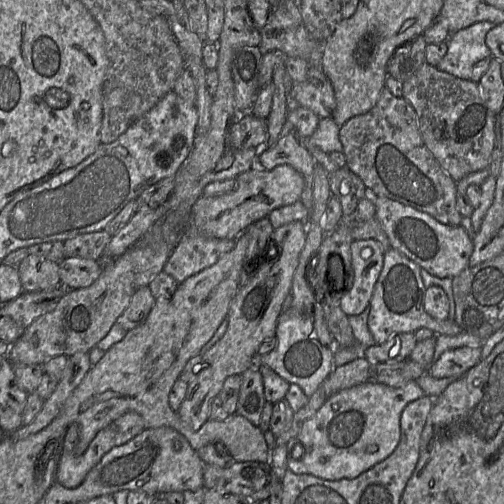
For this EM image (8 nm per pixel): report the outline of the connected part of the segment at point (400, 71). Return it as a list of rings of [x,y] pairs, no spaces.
[[[421,34],[399,46],[387,62],[387,75],[402,83],[411,78],[426,62],[427,45]]]

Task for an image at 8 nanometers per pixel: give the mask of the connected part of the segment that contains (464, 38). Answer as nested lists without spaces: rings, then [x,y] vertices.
[[[482,21],[452,33],[446,41],[447,53],[436,68],[457,78],[470,80],[473,66],[492,58],[485,37],[495,25],[498,24]]]

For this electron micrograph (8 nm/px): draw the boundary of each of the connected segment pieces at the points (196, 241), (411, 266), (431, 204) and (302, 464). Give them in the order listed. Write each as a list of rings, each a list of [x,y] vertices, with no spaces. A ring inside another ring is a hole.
[[[189,226],[170,254],[163,271],[178,284],[215,264],[225,253],[231,251],[236,239],[209,237],[194,226]]]
[[[393,248],[385,252],[383,269],[368,306],[368,328],[375,344],[383,344],[394,335],[414,333],[421,328],[430,329],[435,335],[457,335],[462,332],[453,320],[439,321],[425,311],[423,299],[426,287],[420,275],[421,269],[418,264]]]
[[[385,86],[376,105],[368,113],[355,116],[340,127],[339,139],[343,146],[346,167],[363,181],[373,195],[395,200],[429,214],[444,225],[462,225],[463,217],[457,208],[457,182],[442,169],[425,145],[417,114],[403,97],[394,96]]]
[[[415,380],[409,381],[402,386],[399,387],[391,387],[380,383],[375,382],[365,382],[344,390],[341,390],[333,395],[331,395],[325,403],[318,409],[318,411],[308,420],[306,420],[296,439],[300,442],[303,446],[303,454],[300,459],[294,459],[292,452],[290,451],[287,454],[287,467],[288,470],[291,470],[295,474],[309,474],[312,476],[316,476],[326,480],[340,480],[340,479],[352,479],[359,476],[361,473],[365,472],[366,470],[370,469],[377,463],[381,462],[385,458],[387,458],[397,447],[399,440],[400,440],[400,418],[404,407],[413,402],[414,400],[424,396],[424,392],[422,388],[417,384]]]

